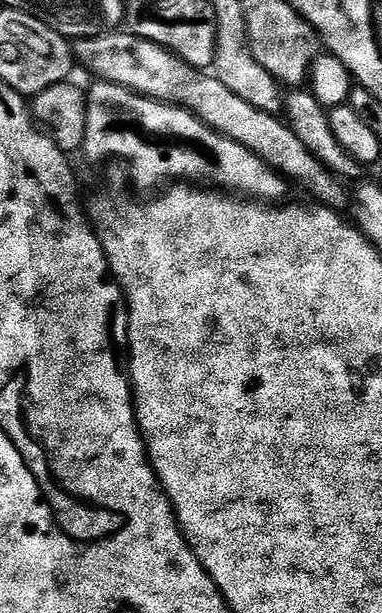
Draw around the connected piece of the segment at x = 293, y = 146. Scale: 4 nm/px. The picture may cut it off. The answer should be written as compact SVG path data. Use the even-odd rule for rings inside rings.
M111 30L98 36L80 37L74 43L74 57L80 65L82 63L95 74L96 79L104 83L121 85L142 96L188 108L210 128L247 146L286 179L295 180L305 186L313 192L316 198L314 201L322 207L331 208L339 214L346 213L346 209L352 207L353 198L351 192L345 188L347 186L307 150L286 121L274 113L252 106L227 89L216 76L190 67L181 57L157 43L123 30Z

